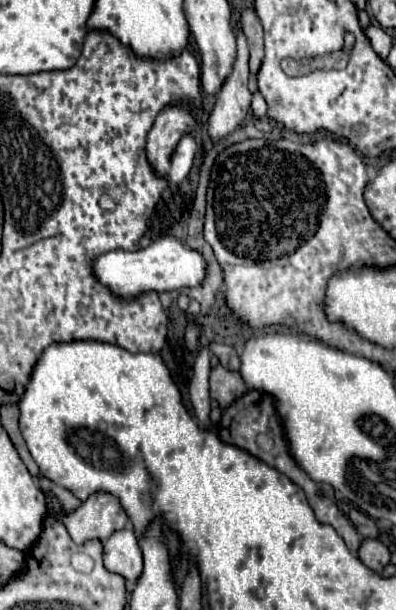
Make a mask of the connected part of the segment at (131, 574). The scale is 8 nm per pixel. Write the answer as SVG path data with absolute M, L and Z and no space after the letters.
M118 530L104 542L104 566L128 582L138 580L138 574L142 574L142 550L134 530Z

